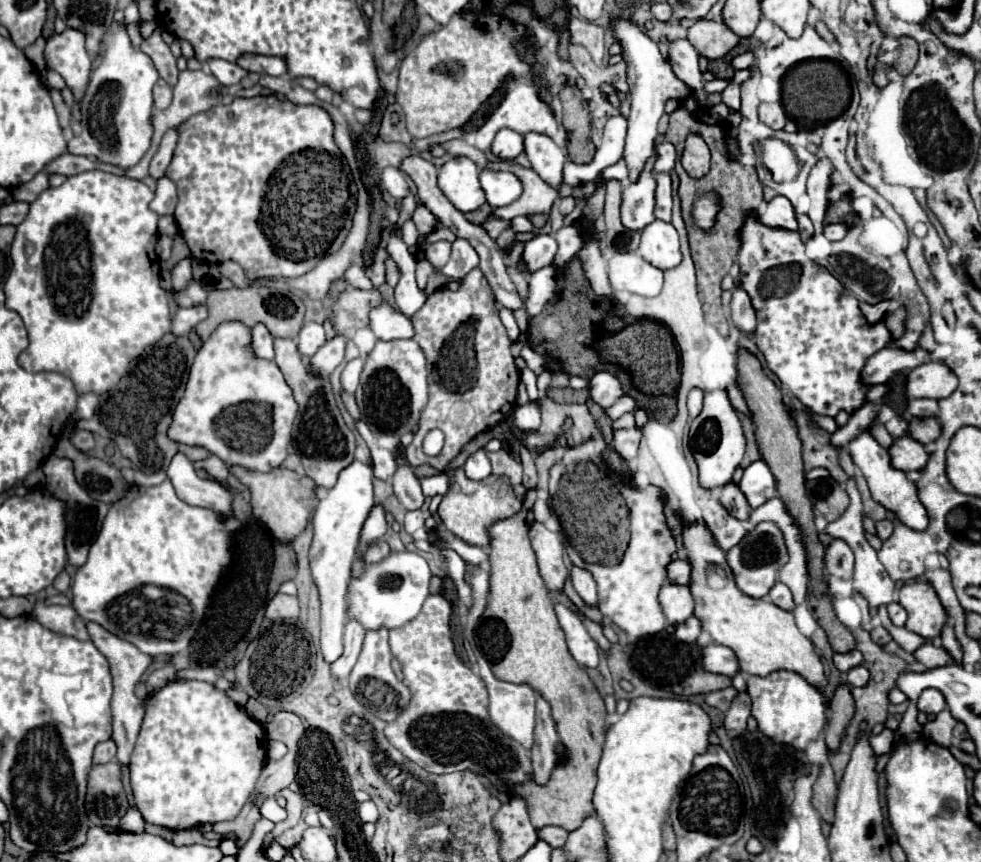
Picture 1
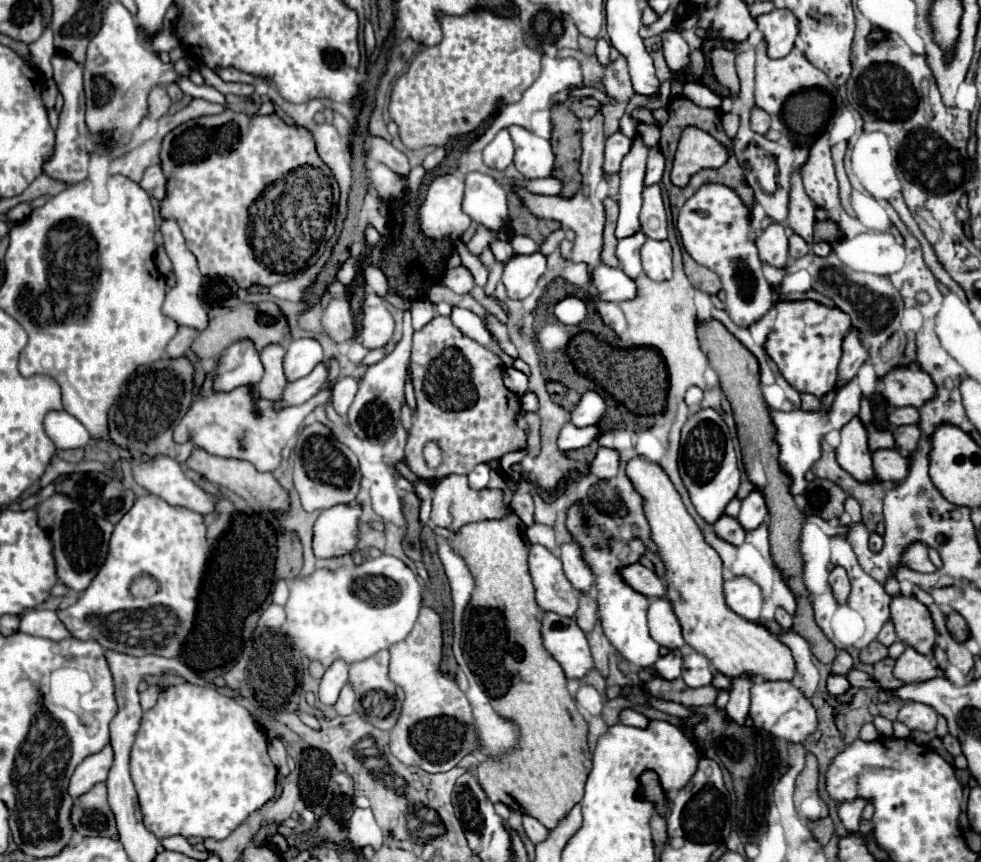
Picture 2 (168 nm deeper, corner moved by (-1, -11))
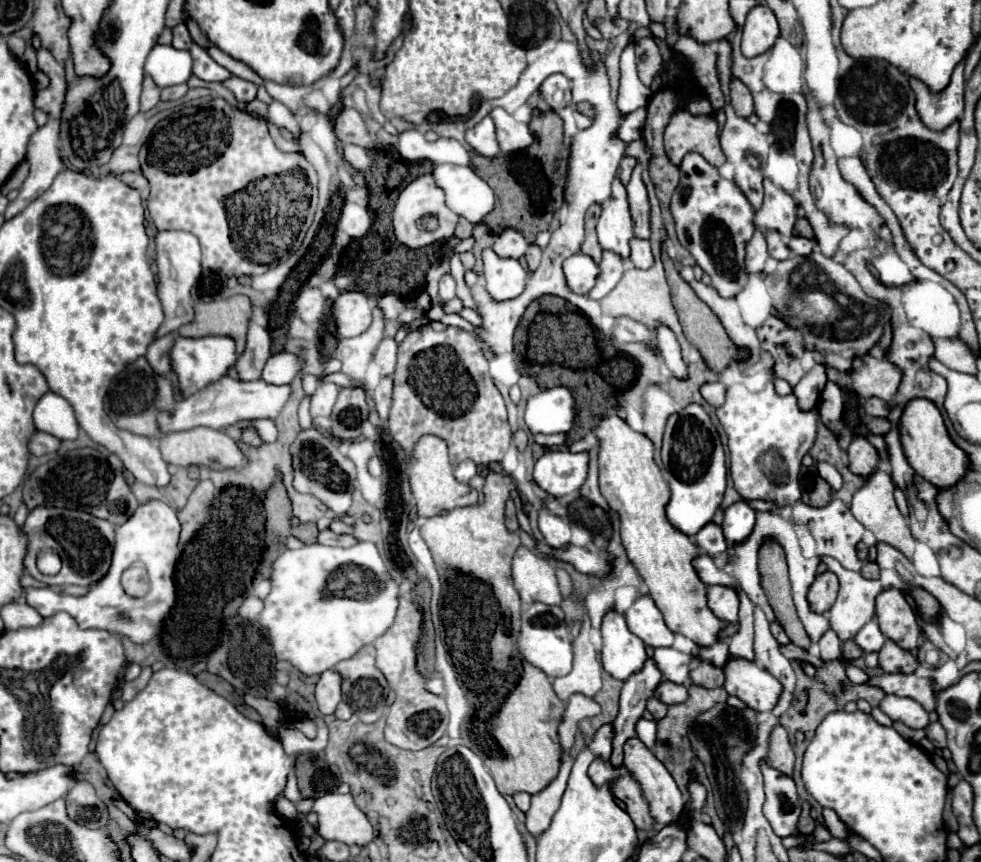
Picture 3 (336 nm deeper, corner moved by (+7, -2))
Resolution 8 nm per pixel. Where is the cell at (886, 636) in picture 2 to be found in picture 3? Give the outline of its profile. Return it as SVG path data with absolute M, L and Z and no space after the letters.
M872 618L870 622L866 622L866 624L862 626L862 630L854 636L854 642L856 642L856 646L858 646L864 654L868 654L868 652L878 652L878 650L884 646L884 642L886 642L884 634L882 634L880 628L878 628L878 620Z

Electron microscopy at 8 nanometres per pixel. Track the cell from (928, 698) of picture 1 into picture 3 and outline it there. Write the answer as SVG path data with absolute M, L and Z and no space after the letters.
M884 696L878 704L878 708L890 716L892 720L904 722L908 728L924 730L928 726L928 712L914 702L912 698L900 698L900 696Z

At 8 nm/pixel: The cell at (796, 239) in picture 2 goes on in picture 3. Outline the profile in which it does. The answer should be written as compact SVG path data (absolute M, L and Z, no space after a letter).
M768 230L766 234L766 244L768 244L768 254L776 260L786 260L792 256L792 252L788 250L788 246L782 242L782 236L776 230Z

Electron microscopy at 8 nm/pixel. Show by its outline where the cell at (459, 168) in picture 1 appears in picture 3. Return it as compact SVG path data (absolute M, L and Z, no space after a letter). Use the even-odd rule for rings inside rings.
M424 174L420 178L416 178L414 182L410 182L398 196L396 200L396 206L394 206L394 212L392 212L392 226L394 226L394 234L398 238L398 242L402 242L404 246L408 248L424 248L432 242L438 242L438 240L448 240L452 238L454 234L454 228L456 228L456 222L458 222L458 216L446 206L444 202L444 192L440 192L440 188L436 186L436 182L432 180L430 174ZM424 216L436 216L438 220L438 226L436 230L426 230L422 226L422 218Z

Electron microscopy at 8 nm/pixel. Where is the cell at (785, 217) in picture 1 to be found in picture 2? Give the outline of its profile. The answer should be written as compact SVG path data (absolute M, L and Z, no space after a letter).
M770 223L764 233L758 237L756 241L760 259L768 265L774 267L782 267L786 263L790 263L790 253L788 253L788 237L784 231L782 223Z

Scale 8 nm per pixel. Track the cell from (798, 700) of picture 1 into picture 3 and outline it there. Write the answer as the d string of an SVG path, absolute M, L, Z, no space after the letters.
M728 658L722 666L724 688L730 696L738 696L748 708L768 712L776 706L782 684L764 668L758 668L744 658Z

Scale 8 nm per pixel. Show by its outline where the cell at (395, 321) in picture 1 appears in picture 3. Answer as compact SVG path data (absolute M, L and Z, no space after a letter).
M342 292L332 302L332 318L336 322L338 338L358 336L372 322L368 296L362 292Z

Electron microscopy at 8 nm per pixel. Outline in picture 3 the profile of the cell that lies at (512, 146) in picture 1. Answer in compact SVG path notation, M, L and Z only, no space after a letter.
M486 116L482 118L474 128L466 130L466 142L482 156L498 156L500 148L496 144L496 132L494 132L494 124L492 118Z

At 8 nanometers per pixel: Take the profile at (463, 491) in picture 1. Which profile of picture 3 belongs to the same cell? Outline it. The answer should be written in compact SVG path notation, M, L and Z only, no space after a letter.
M422 436L412 452L410 452L410 470L408 470L408 480L410 480L410 490L416 498L416 508L418 516L428 518L436 516L444 510L454 510L458 506L470 506L478 500L478 492L472 490L468 484L460 484L454 474L452 466L448 462L448 450L446 442L440 440L438 436Z

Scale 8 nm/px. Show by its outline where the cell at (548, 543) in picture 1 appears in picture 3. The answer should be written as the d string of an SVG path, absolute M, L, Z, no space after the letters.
M518 548L512 560L512 580L524 604L560 604L562 594L554 574L554 566L544 556L528 548Z

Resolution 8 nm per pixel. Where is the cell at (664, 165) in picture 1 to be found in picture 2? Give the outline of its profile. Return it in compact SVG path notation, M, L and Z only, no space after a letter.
M652 147L650 149L650 155L648 155L648 167L646 167L646 179L644 179L644 183L646 185L660 183L662 181L662 175L664 175L664 169L666 169L664 155L660 153L660 149Z

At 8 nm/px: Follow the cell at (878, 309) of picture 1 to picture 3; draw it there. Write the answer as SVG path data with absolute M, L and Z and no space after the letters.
M816 364L796 386L794 386L794 396L798 400L798 408L800 410L812 410L816 400L818 400L818 394L820 394L820 388L824 388L826 384L826 368L822 364Z

